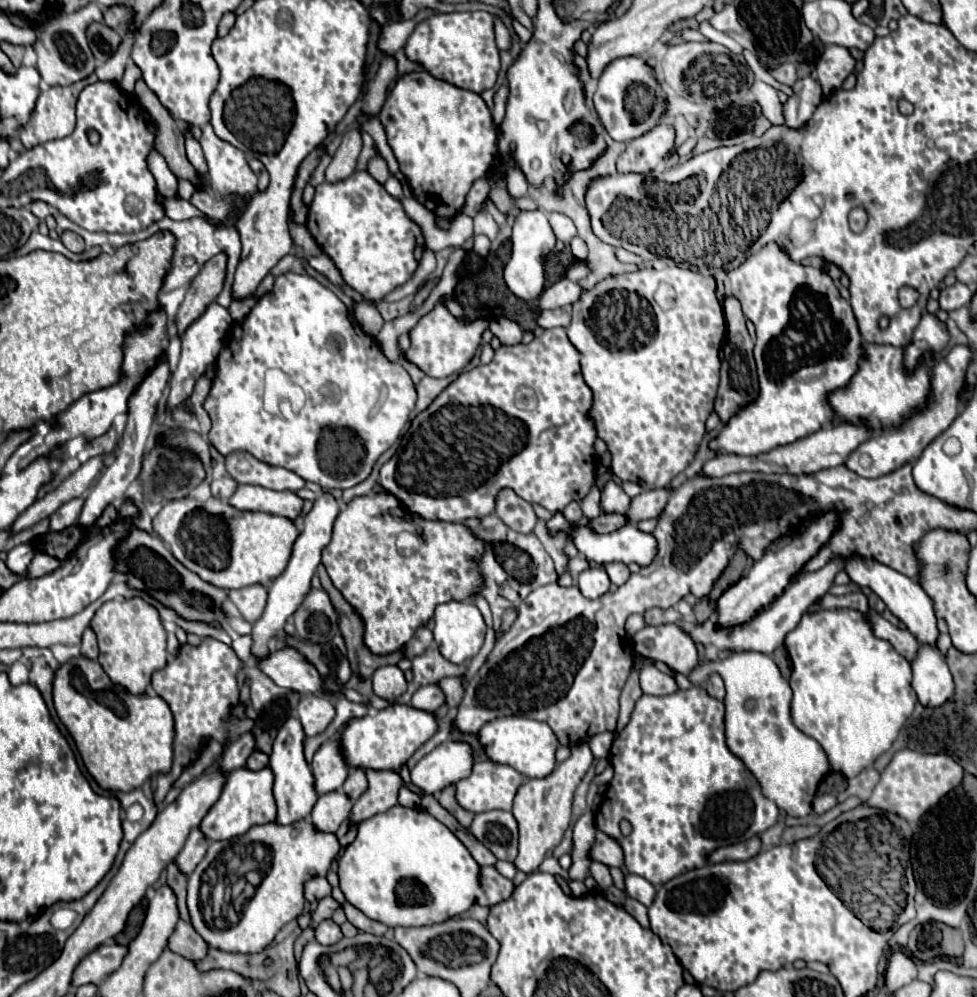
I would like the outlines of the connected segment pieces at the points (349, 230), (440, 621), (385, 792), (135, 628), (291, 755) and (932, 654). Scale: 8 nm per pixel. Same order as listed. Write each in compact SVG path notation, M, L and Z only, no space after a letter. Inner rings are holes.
M355 171L351 177L339 183L321 183L315 187L315 199L309 205L307 229L315 237L317 245L333 259L343 275L343 281L359 291L365 299L381 301L395 287L409 281L419 265L425 241L421 229L405 215L403 205L393 199L383 185L379 185L367 171Z
M451 601L437 605L433 635L439 653L447 661L461 665L467 659L473 659L481 649L485 623L475 603Z
M365 769L365 775L369 779L367 791L355 801L353 805L353 823L361 823L363 819L369 819L377 813L389 811L397 805L397 789L403 783L399 773L393 771L371 771Z
M135 597L129 601L107 601L91 619L91 629L99 641L99 665L113 683L119 683L133 695L143 695L151 683L151 675L167 665L165 629L157 609Z
M289 717L273 741L269 767L275 775L273 793L275 793L275 801L277 801L277 823L281 823L281 825L291 825L299 819L309 817L311 809L319 797L319 795L315 795L315 777L311 775L311 767L303 755L303 739L305 739L303 725L299 723L297 717Z
M921 645L913 667L913 689L925 707L941 707L955 695L955 683L945 657L931 645Z

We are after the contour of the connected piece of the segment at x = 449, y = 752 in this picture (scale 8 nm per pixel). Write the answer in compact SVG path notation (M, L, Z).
M445 741L441 745L437 745L431 753L427 753L411 771L411 781L413 785L417 785L419 789L423 789L425 793L437 793L443 791L443 787L455 785L459 779L465 779L467 775L471 775L471 767L473 767L473 749L467 741Z

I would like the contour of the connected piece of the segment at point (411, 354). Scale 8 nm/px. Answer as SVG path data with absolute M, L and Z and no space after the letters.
M443 295L435 303L435 307L427 315L423 315L417 321L417 325L409 331L411 347L409 347L409 351L405 351L405 357L409 363L417 365L429 377L449 377L449 375L461 371L475 355L475 351L481 343L481 333L487 327L483 321L475 321L469 325L469 323L453 317L445 305L445 299L451 299L451 295Z

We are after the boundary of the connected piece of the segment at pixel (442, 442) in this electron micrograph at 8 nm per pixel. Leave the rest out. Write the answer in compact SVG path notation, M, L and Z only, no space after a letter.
M553 327L547 329L541 337L535 337L531 343L519 343L513 347L501 345L495 351L495 357L491 363L487 365L477 365L475 369L471 369L469 373L461 373L425 411L421 411L413 421L409 431L403 435L397 453L381 467L381 475L379 475L379 483L393 493L411 513L419 513L425 519L439 519L439 521L465 521L469 517L487 517L491 513L495 513L495 499L499 495L499 491L503 487L513 489L521 499L525 499L527 503L537 503L543 505L547 511L563 511L571 501L581 501L583 497L589 495L593 483L595 483L595 471L597 471L597 455L595 455L595 439L597 439L597 431L595 431L595 423L591 423L589 417L589 409L591 409L591 389L587 387L587 383L583 383L583 375L581 375L581 365L579 365L579 351L575 351L575 347L571 347L571 341L567 339L567 331L565 327Z

